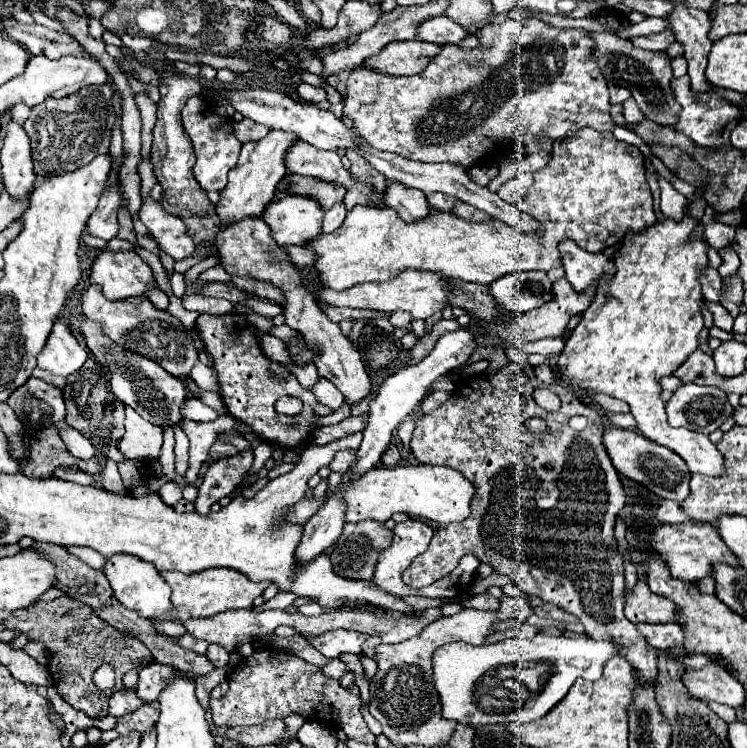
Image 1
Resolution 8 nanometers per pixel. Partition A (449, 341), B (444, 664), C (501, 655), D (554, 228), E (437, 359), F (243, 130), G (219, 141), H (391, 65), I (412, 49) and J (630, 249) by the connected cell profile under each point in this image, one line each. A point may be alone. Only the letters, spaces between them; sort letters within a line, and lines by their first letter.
A E
B C
D
F
G
H I
J

